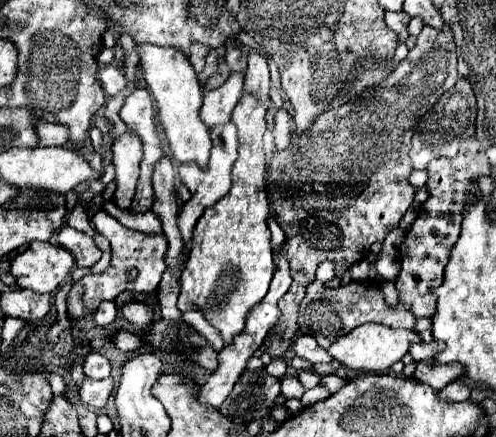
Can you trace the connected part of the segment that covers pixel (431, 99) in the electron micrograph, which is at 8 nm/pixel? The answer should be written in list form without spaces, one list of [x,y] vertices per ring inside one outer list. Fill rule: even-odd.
[[[425,25],[421,35],[417,37],[415,47],[395,67],[389,79],[385,79],[377,87],[367,87],[357,99],[351,99],[339,107],[327,109],[327,113],[321,113],[315,119],[307,135],[291,139],[285,151],[273,153],[273,159],[269,163],[269,169],[271,169],[269,171],[271,173],[269,193],[273,201],[277,203],[279,223],[287,237],[285,253],[289,257],[293,283],[287,295],[279,303],[281,317],[273,329],[273,335],[269,339],[271,347],[267,351],[271,353],[271,357],[283,355],[289,349],[295,335],[299,333],[299,325],[297,325],[299,303],[305,297],[305,287],[315,279],[317,265],[325,259],[339,263],[335,279],[331,281],[331,287],[339,287],[341,275],[353,263],[365,259],[369,255],[371,245],[377,241],[383,241],[385,235],[399,225],[399,219],[405,215],[405,211],[413,203],[413,197],[417,191],[409,183],[409,173],[413,171],[411,161],[409,161],[411,137],[415,133],[419,119],[437,103],[437,99],[445,91],[449,91],[455,85],[457,79],[459,79],[457,55],[455,55],[453,35],[449,27],[443,27],[443,31],[437,33],[435,29]]]

